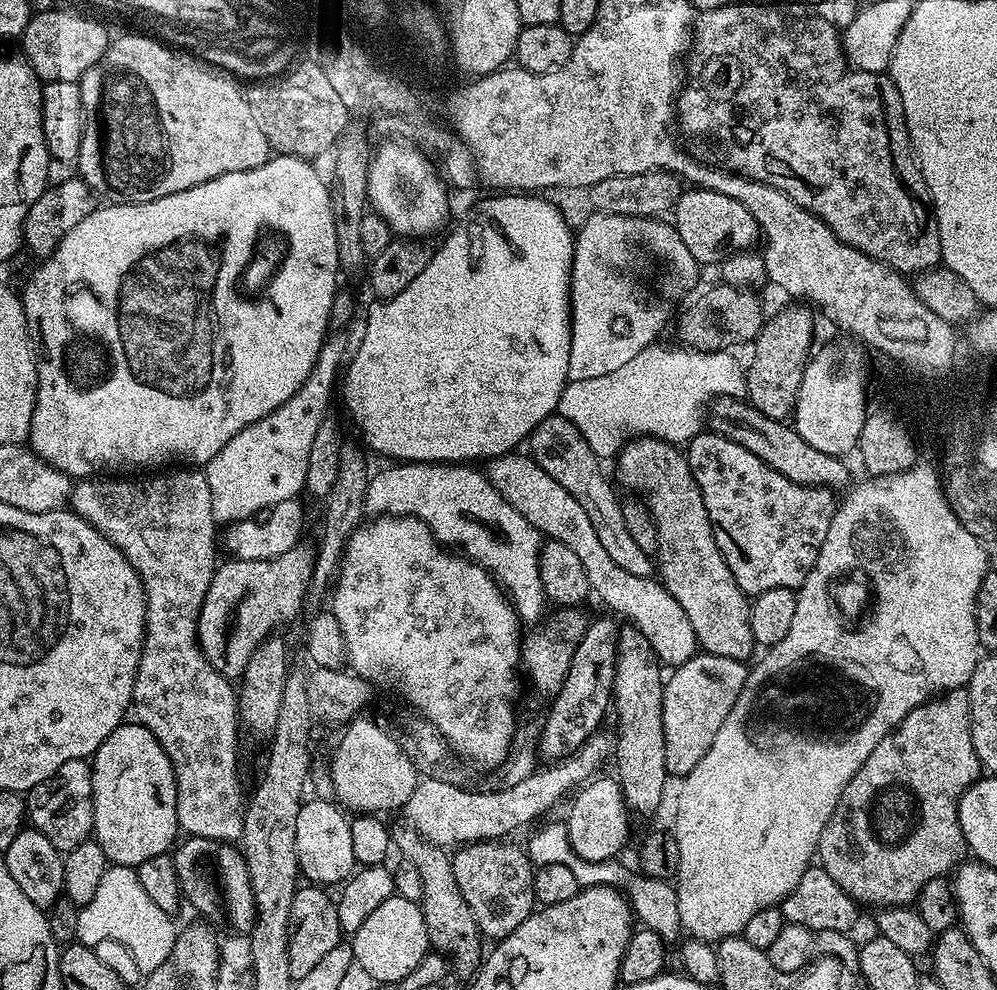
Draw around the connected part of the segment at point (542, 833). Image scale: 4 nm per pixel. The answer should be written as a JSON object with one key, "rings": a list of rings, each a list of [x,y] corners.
{"rings":[[[541,823],[536,833],[526,843],[528,857],[536,866],[570,866],[574,870],[580,887],[593,888],[595,885],[610,885],[624,890],[629,904],[632,906],[633,915],[637,921],[663,938],[667,944],[677,943],[682,936],[681,915],[678,914],[678,900],[675,885],[671,881],[652,879],[644,873],[633,872],[626,866],[622,866],[619,859],[603,860],[602,862],[590,862],[584,860],[574,850],[568,837],[567,823],[544,824]]]}

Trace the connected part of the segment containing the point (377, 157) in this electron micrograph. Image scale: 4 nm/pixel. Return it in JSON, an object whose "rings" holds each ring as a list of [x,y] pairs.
{"rings":[[[384,142],[377,152],[375,149],[369,162],[367,203],[371,211],[379,214],[397,237],[428,238],[424,236],[432,236],[440,231],[443,233],[449,227],[449,185],[437,165],[435,168],[427,158],[420,148],[410,143]]]}

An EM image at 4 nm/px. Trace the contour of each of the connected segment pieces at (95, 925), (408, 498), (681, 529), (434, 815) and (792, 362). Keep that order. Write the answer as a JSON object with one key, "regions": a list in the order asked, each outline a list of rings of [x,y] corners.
{"regions":[[[[109,866],[106,874],[102,874],[102,883],[94,898],[80,908],[76,940],[89,946],[107,940],[122,942],[122,946],[130,950],[134,962],[138,962],[138,970],[147,974],[158,970],[158,966],[170,958],[170,950],[174,950],[178,928],[172,925],[172,920],[173,917],[160,909],[146,890],[142,890],[135,868]]],[[[396,462],[392,468],[384,468],[368,481],[365,494],[365,509],[373,517],[377,516],[417,516],[441,544],[452,550],[459,550],[469,560],[482,565],[491,572],[496,583],[504,589],[504,595],[511,600],[525,625],[535,625],[545,615],[546,597],[540,577],[540,550],[542,534],[506,498],[494,488],[483,471],[475,472],[475,467],[463,464],[410,464]]],[[[638,436],[628,440],[620,449],[614,464],[617,476],[615,479],[619,487],[629,488],[632,491],[629,493],[642,498],[652,512],[658,530],[658,546],[654,553],[658,580],[676,599],[678,606],[686,610],[686,618],[690,618],[690,626],[694,626],[697,645],[715,656],[751,661],[752,651],[757,651],[758,645],[754,638],[754,630],[750,630],[750,600],[734,582],[734,574],[730,574],[730,566],[726,566],[726,558],[718,550],[706,502],[702,502],[702,490],[698,490],[698,482],[694,482],[694,474],[688,465],[687,455],[677,445],[658,437]]],[[[597,732],[578,751],[565,756],[563,760],[545,763],[537,767],[530,778],[509,788],[497,787],[496,792],[467,792],[467,787],[459,784],[435,778],[421,779],[414,794],[410,794],[405,802],[403,815],[408,815],[407,823],[421,836],[445,850],[477,844],[479,840],[503,840],[511,837],[511,832],[526,827],[531,820],[539,821],[544,818],[539,816],[546,815],[564,795],[567,797],[587,784],[601,771],[599,768],[607,760],[609,763],[614,752],[614,740],[606,732]]],[[[792,302],[789,308],[782,309],[777,316],[769,315],[750,348],[752,365],[749,363],[746,368],[746,399],[762,414],[775,420],[787,421],[793,415],[799,386],[802,385],[803,370],[814,348],[812,335],[816,332],[816,324],[812,321],[811,311],[813,309],[803,303]]]]}

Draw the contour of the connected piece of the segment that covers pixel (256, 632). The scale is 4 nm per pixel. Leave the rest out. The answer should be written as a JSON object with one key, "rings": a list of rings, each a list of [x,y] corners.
{"rings":[[[300,542],[296,547],[287,550],[280,557],[269,560],[246,561],[228,558],[216,569],[214,578],[210,582],[210,590],[206,590],[206,598],[202,602],[202,610],[196,623],[196,637],[200,643],[202,654],[223,676],[229,678],[243,677],[246,666],[258,650],[263,640],[277,631],[279,624],[288,624],[304,608],[304,599],[308,600],[311,586],[312,571],[315,566],[315,551]]]}

